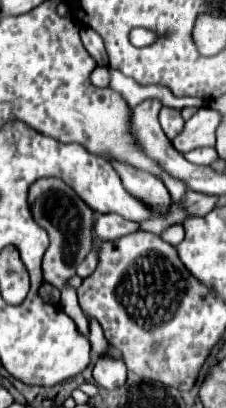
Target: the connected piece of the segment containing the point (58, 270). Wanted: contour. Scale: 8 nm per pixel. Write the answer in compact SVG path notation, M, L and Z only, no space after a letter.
M38 179L36 183L32 183L30 189L28 189L28 205L30 205L30 213L32 213L34 221L42 229L46 229L46 233L50 237L50 247L48 247L48 251L44 255L44 261L42 261L44 281L48 281L48 283L52 283L54 287L60 289L62 311L76 323L80 333L88 335L88 319L78 305L76 289L68 285L68 279L76 275L76 267L92 251L92 245L94 245L92 231L94 231L96 213L60 179Z

